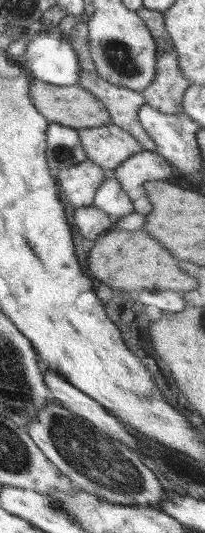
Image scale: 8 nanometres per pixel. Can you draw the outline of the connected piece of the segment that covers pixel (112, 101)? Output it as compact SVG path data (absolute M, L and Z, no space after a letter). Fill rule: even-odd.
M83 70L79 71L76 85L90 91L104 105L109 112L112 124L128 131L133 138L137 139L143 150L155 152L154 141L149 138L137 119L137 112L142 105L146 104L140 92L113 85L97 76L96 72Z

